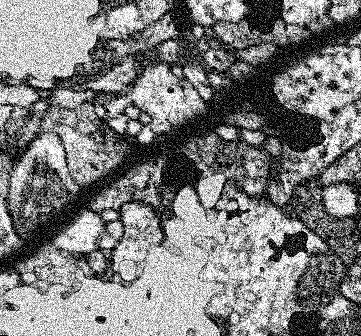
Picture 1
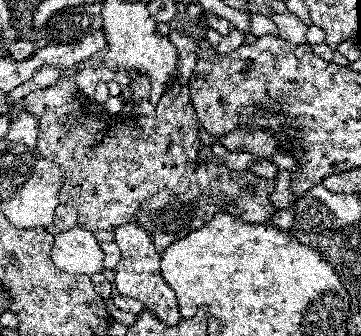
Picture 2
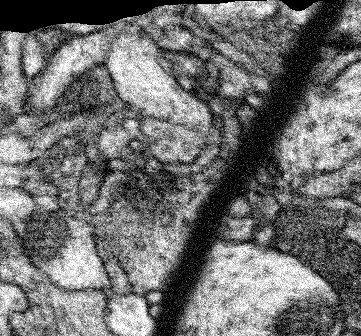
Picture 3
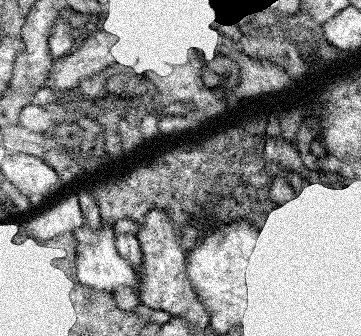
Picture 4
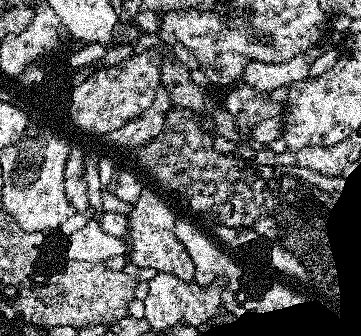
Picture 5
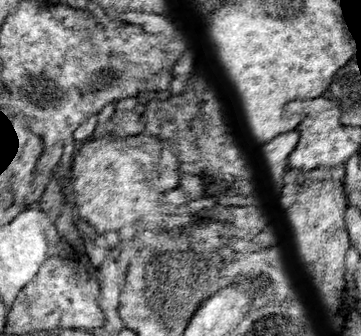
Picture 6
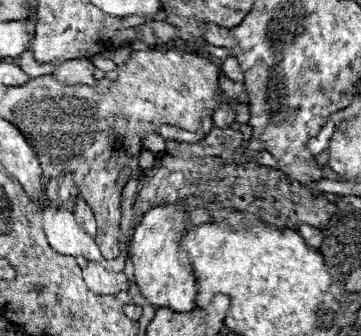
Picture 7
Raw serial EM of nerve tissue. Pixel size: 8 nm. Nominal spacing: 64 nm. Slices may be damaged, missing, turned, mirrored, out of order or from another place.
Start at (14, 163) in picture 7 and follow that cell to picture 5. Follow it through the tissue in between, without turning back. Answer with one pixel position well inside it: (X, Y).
(2, 124)

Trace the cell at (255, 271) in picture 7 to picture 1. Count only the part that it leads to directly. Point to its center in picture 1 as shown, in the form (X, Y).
(257, 276)

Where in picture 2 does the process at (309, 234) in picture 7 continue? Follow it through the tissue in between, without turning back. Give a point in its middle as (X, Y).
(283, 220)

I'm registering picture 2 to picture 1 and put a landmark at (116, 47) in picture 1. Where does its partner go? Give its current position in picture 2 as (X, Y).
(92, 10)

